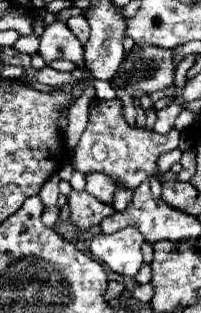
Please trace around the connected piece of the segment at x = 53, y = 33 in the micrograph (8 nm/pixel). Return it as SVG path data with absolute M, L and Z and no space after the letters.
M59 20L45 28L45 32L41 36L39 54L43 56L43 60L47 64L55 62L55 60L69 60L75 66L79 66L83 62L81 42L69 30L69 26L65 22L59 22Z

